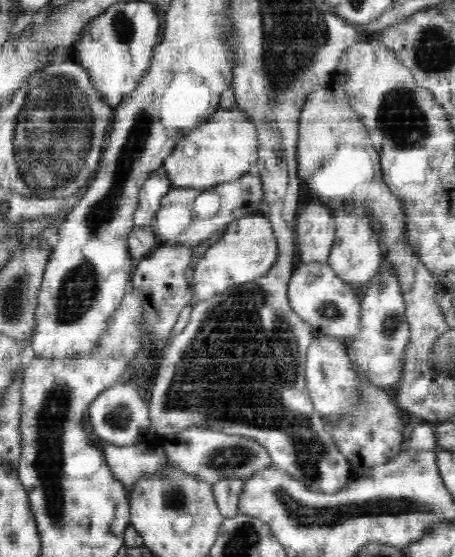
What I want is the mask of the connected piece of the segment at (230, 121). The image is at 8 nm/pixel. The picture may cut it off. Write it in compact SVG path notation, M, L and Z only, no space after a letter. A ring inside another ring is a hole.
M238 105L227 110L219 107L217 113L177 143L177 147L164 160L163 167L172 187L201 191L216 188L252 172L255 169L252 163L256 165L258 161L257 151L258 130L250 116Z

